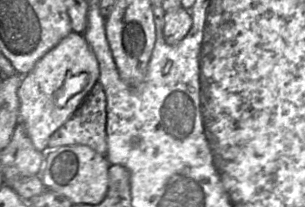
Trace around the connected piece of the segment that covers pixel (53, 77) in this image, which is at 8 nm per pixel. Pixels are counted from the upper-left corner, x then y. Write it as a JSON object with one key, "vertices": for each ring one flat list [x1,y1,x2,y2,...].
{"vertices":[[74,31,47,52,34,68,23,76,18,89,20,101,19,121,24,124,27,135,36,150,42,153,48,151,48,142,51,135,75,113,98,81,98,78,99,65,96,56,84,36]]}

